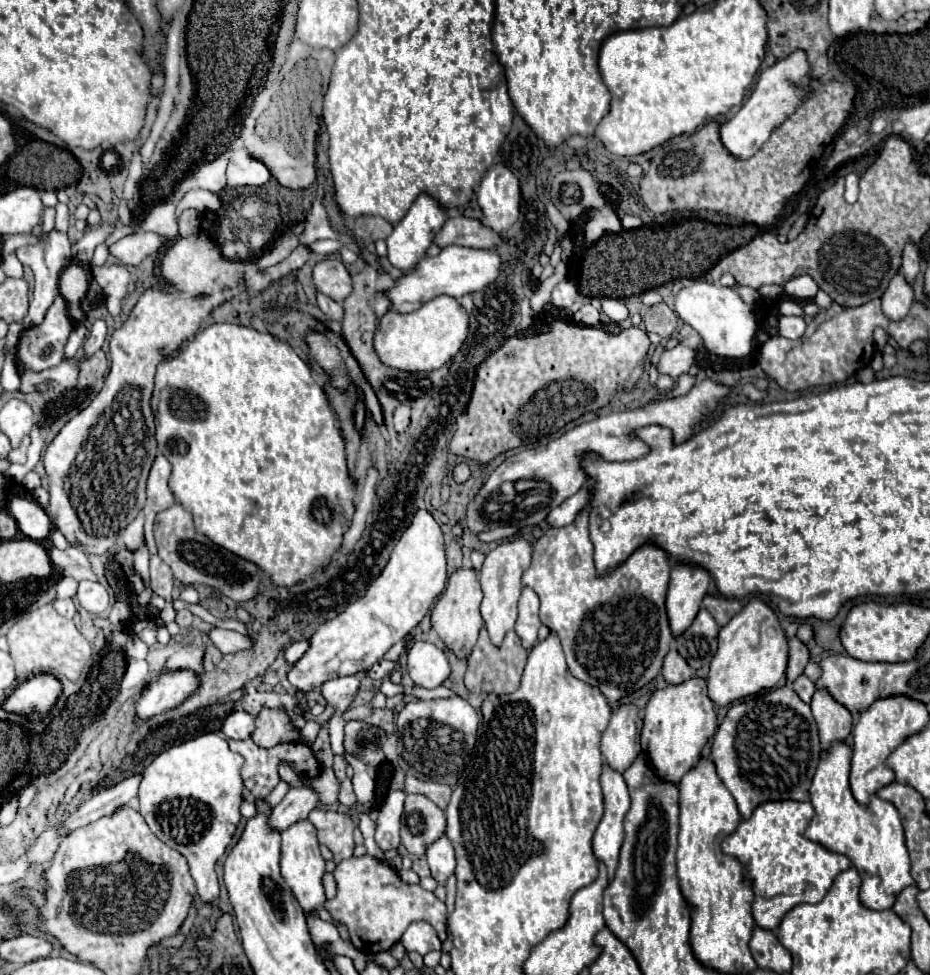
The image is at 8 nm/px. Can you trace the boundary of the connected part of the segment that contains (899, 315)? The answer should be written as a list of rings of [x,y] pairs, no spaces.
[[[897,274],[881,298],[883,314],[889,320],[903,320],[911,304],[913,304],[913,288],[907,282],[903,282],[901,274]]]

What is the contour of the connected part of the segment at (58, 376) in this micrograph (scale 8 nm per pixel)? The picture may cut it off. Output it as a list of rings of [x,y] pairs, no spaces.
[[[65,360],[51,368],[51,380],[55,380],[63,390],[73,390],[77,386],[77,376],[79,376],[79,366],[65,366]]]

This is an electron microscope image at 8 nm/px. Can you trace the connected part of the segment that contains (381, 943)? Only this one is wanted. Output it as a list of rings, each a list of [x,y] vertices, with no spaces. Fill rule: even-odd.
[[[371,856],[347,858],[337,864],[333,872],[337,880],[337,896],[325,902],[331,916],[349,928],[351,944],[365,954],[377,954],[389,950],[403,936],[405,928],[413,922],[427,920],[439,934],[441,940],[447,938],[447,908],[433,892],[423,890],[419,884],[405,884],[397,872]]]

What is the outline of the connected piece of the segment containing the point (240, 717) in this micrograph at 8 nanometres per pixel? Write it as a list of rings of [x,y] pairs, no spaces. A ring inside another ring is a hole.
[[[235,710],[223,724],[223,734],[233,740],[247,740],[255,730],[255,718],[245,710]]]

